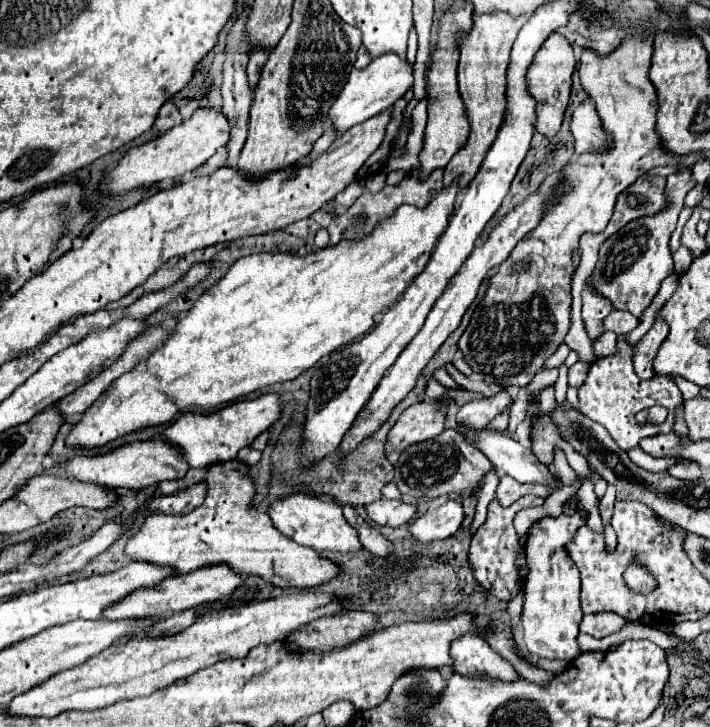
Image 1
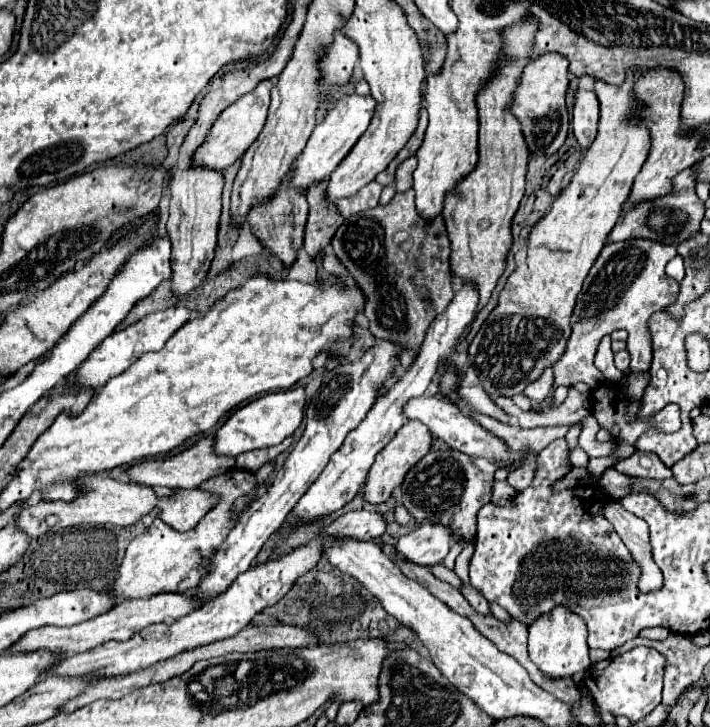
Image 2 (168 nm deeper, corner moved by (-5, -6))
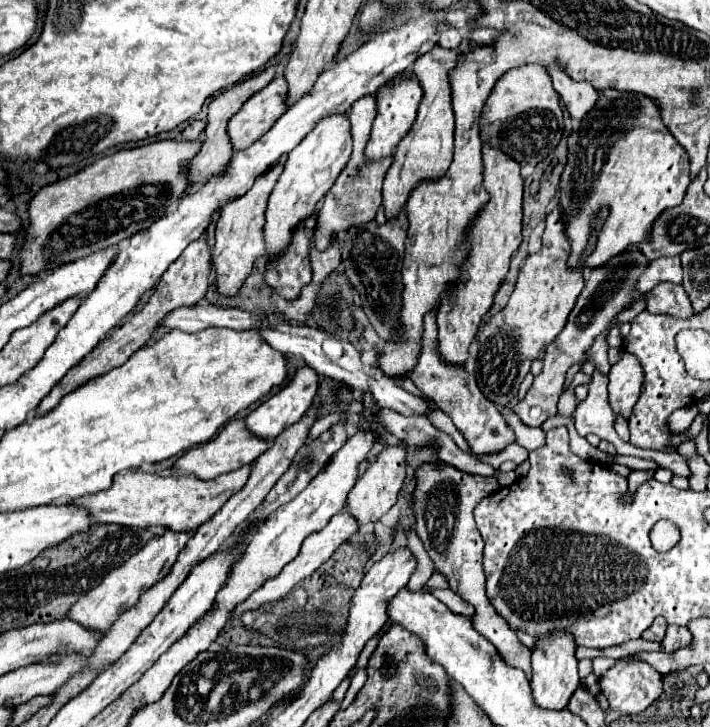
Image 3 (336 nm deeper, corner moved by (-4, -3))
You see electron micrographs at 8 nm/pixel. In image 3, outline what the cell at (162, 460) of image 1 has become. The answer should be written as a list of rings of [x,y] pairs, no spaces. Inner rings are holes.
[[[231,420],[227,422],[217,436],[213,436],[211,440],[203,442],[201,446],[191,448],[187,454],[183,454],[175,464],[173,464],[173,474],[185,472],[187,476],[197,476],[201,480],[213,480],[225,472],[237,470],[243,464],[251,464],[257,460],[257,456],[261,456],[261,452],[265,452],[269,448],[271,442],[265,440],[257,440],[257,436],[249,436],[249,432],[245,432],[245,424],[243,420]]]

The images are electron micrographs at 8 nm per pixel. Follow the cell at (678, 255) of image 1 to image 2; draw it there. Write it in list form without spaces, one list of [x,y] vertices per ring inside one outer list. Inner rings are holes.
[[[676,255],[672,260],[666,265],[666,275],[676,279],[677,282],[682,281],[685,277],[685,267],[684,259],[680,255]]]

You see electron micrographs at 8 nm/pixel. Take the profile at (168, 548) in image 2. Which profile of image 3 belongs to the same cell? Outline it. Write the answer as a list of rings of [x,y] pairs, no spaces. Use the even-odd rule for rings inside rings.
[[[165,528],[165,532],[161,536],[155,536],[153,540],[149,540],[125,564],[121,564],[119,568],[113,568],[113,572],[107,572],[105,578],[101,580],[101,584],[97,584],[97,588],[89,590],[85,596],[81,596],[81,600],[77,600],[77,604],[71,606],[69,616],[73,620],[77,620],[79,624],[85,624],[87,628],[95,628],[95,630],[105,632],[125,610],[129,610],[129,608],[133,608],[137,604],[137,600],[141,598],[143,592],[147,592],[155,582],[163,580],[169,574],[169,570],[175,564],[179,552],[185,548],[187,540],[195,532],[197,530],[177,534],[171,528]]]

